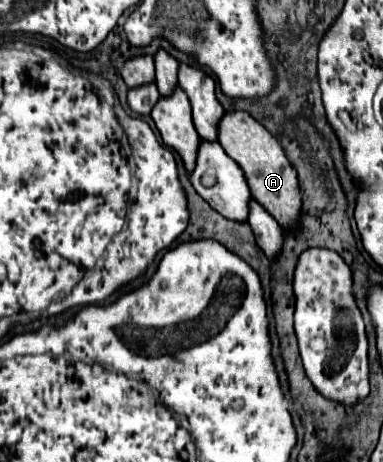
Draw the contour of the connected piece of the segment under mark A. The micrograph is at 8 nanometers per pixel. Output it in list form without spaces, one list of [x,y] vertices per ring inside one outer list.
[[[226,111],[222,119],[218,121],[218,141],[226,155],[238,163],[242,169],[246,183],[252,191],[252,197],[280,223],[286,225],[286,221],[294,221],[300,213],[298,205],[298,179],[288,163],[278,139],[268,133],[248,111]]]

